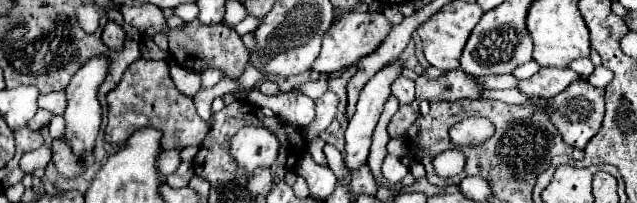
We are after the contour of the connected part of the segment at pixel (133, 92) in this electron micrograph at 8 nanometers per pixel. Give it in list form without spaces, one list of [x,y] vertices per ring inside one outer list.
[[[136,60],[120,80],[118,88],[106,94],[108,102],[108,126],[106,126],[106,142],[122,144],[134,130],[144,126],[154,126],[164,132],[162,148],[186,148],[186,146],[200,146],[204,136],[208,134],[208,126],[196,114],[192,98],[180,94],[174,86],[168,62],[154,62],[154,60]]]

